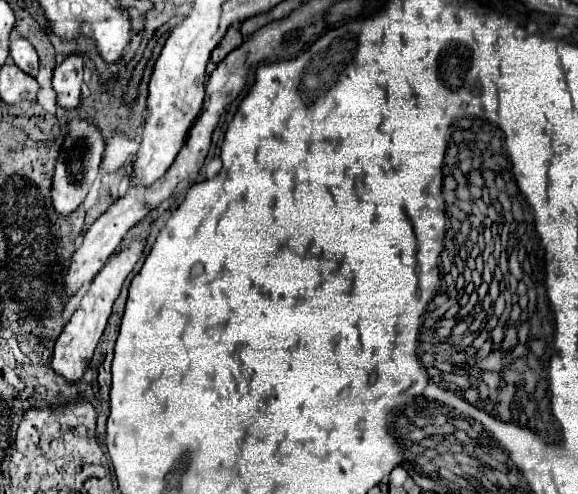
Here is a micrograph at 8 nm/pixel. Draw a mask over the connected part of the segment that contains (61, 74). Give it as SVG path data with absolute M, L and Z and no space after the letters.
M68 55L62 63L56 65L52 75L52 89L56 91L58 105L72 109L80 101L82 87L82 57Z

